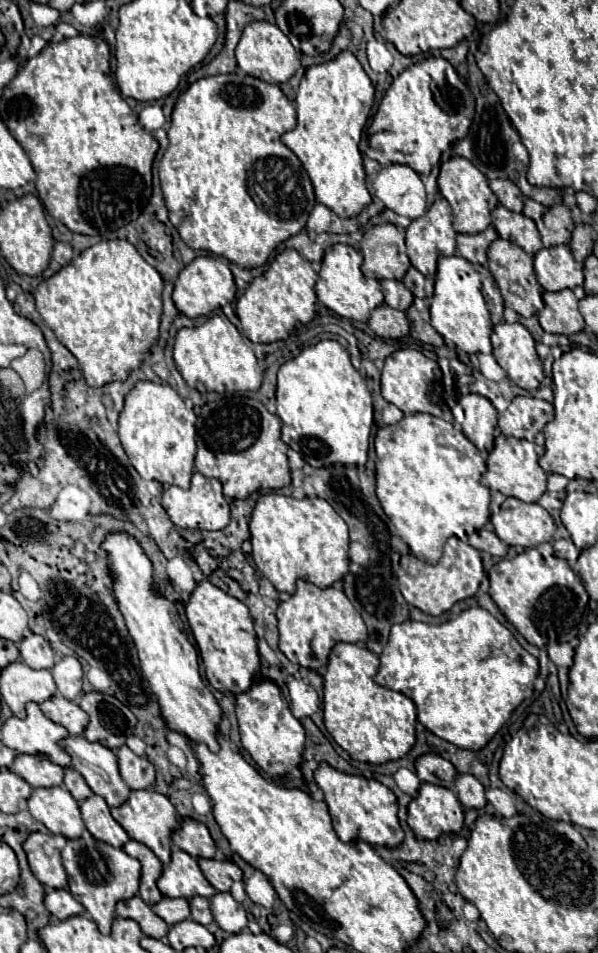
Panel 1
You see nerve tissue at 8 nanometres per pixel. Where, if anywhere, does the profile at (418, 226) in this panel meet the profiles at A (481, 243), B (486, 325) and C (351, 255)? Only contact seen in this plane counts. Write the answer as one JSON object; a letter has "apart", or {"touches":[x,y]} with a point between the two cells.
{"A":{"touches":[455,242]},"B":{"touches":[437,261]},"C":"apart"}

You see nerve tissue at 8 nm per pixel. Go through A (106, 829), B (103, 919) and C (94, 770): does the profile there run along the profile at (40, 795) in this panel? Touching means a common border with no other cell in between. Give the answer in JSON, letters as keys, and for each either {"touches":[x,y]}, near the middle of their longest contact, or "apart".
{"A":{"touches":[81,815]},"B":{"touches":[76,837]},"C":"apart"}

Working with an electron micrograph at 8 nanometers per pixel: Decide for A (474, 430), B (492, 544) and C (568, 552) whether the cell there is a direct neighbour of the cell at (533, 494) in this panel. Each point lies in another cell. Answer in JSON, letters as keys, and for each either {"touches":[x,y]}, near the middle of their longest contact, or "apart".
{"A":{"touches":[493,445]},"B":"apart","C":"apart"}

